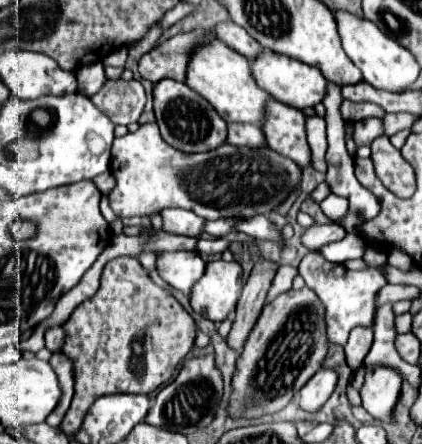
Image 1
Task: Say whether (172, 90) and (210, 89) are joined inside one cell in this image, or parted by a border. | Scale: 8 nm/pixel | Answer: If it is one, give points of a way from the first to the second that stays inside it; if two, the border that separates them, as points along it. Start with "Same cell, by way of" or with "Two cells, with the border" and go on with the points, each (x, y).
Two cells, with the border (185, 82), (193, 91), (204, 97), (215, 108), (221, 119), (227, 123)

